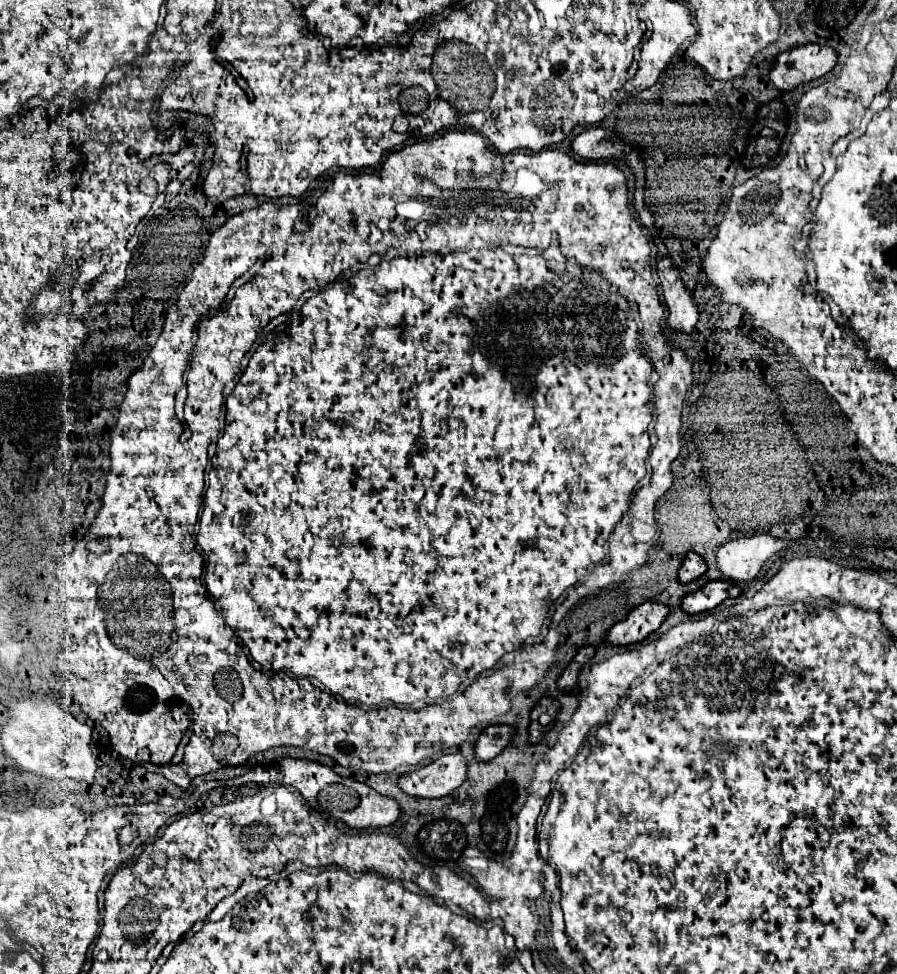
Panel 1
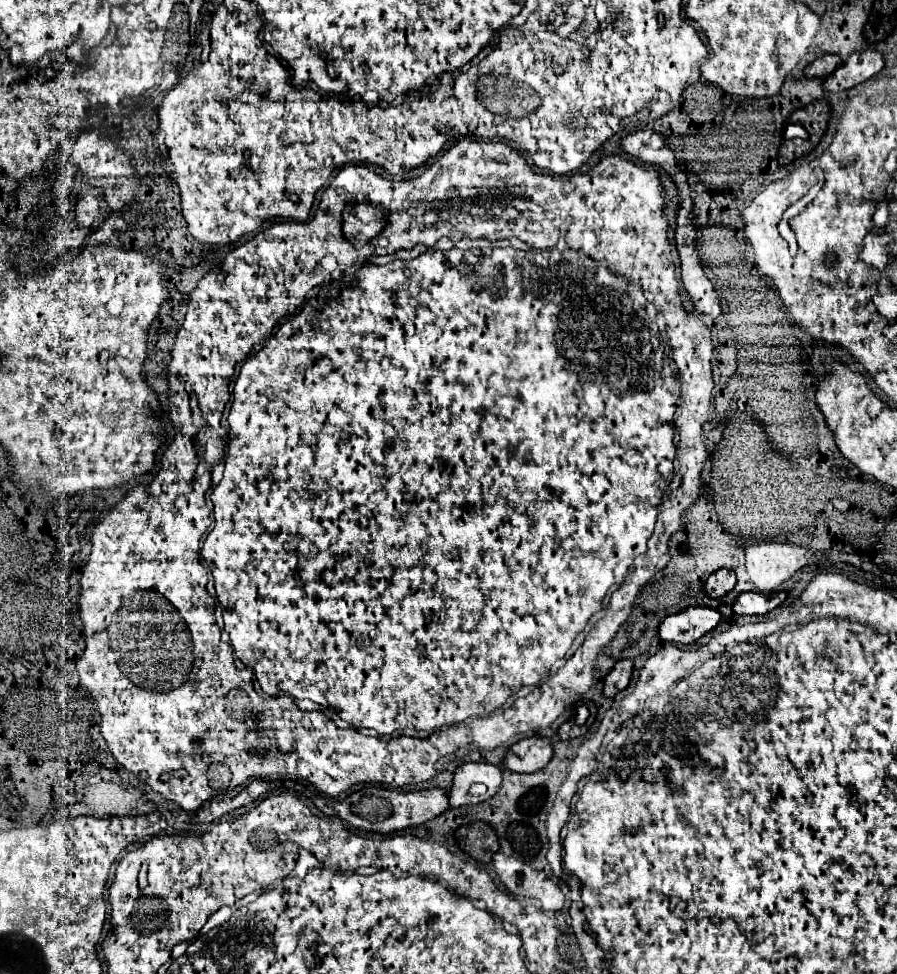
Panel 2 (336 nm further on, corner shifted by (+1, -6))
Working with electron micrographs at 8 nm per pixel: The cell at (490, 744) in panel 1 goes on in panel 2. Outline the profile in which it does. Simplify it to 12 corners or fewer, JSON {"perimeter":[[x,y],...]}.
{"perimeter":[[524,738],[506,750],[502,768],[542,770],[552,758],[548,738]]}

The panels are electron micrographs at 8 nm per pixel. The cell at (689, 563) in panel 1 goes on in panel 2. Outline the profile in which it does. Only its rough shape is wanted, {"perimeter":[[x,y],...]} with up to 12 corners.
{"perimeter":[[718,570],[704,582],[710,598],[720,598],[736,584],[732,570]]}

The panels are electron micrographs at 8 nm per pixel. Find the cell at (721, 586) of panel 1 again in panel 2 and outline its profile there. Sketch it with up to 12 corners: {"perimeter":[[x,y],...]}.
{"perimeter":[[742,592],[732,604],[736,614],[766,614],[786,592]]}

